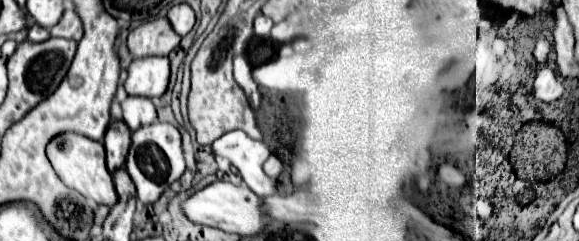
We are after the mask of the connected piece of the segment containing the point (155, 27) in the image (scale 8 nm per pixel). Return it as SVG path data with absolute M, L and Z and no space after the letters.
M154 19L140 27L136 27L128 35L128 51L140 59L140 57L166 57L170 51L174 51L180 43L180 37L172 31L168 19Z

